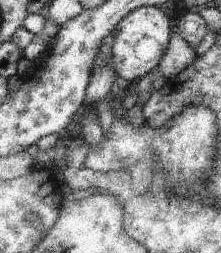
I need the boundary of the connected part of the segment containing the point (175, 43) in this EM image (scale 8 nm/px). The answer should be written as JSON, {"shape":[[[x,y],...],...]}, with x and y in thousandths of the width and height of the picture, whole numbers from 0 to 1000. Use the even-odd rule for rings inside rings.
{"shape":[[[783,134],[715,277],[774,316],[851,273],[891,225],[878,190],[819,138]]]}

